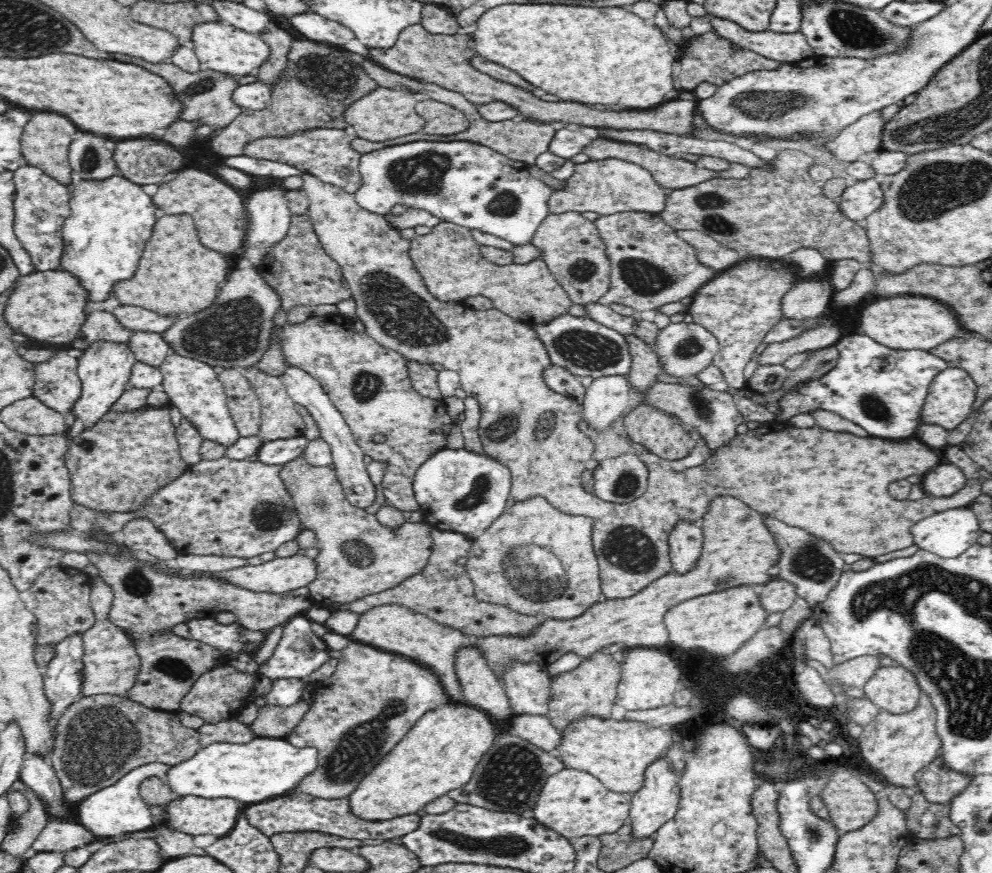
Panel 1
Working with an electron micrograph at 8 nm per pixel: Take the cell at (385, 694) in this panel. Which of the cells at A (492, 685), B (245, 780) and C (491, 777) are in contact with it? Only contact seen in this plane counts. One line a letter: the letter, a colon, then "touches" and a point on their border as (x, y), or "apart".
A: touches (395, 745)
B: touches (303, 747)
C: apart

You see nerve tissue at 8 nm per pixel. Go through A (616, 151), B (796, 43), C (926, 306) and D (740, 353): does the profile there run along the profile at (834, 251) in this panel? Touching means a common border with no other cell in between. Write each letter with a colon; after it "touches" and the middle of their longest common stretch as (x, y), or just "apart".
A: touches (694, 184)
B: apart
C: apart
D: touches (762, 257)

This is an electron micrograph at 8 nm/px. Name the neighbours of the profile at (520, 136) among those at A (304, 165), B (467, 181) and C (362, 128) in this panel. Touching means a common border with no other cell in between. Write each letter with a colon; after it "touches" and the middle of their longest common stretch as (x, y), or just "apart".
A: touches (353, 148)
B: touches (451, 141)
C: touches (387, 139)

